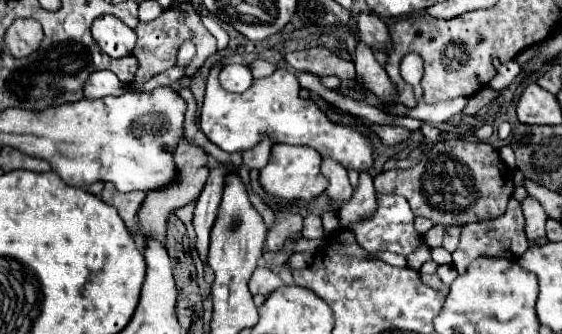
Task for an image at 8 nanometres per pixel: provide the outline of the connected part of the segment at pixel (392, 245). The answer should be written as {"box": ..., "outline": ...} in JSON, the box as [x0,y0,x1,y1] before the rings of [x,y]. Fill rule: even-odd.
{"box":[348,194,422,256],"outline":[[[376,194],[376,202],[378,202],[378,208],[372,216],[362,218],[360,222],[348,226],[348,230],[356,238],[356,244],[362,246],[366,252],[388,250],[388,252],[402,254],[402,256],[408,256],[410,252],[414,252],[422,244],[422,236],[414,228],[414,214],[406,198],[394,196],[394,194]]]}

